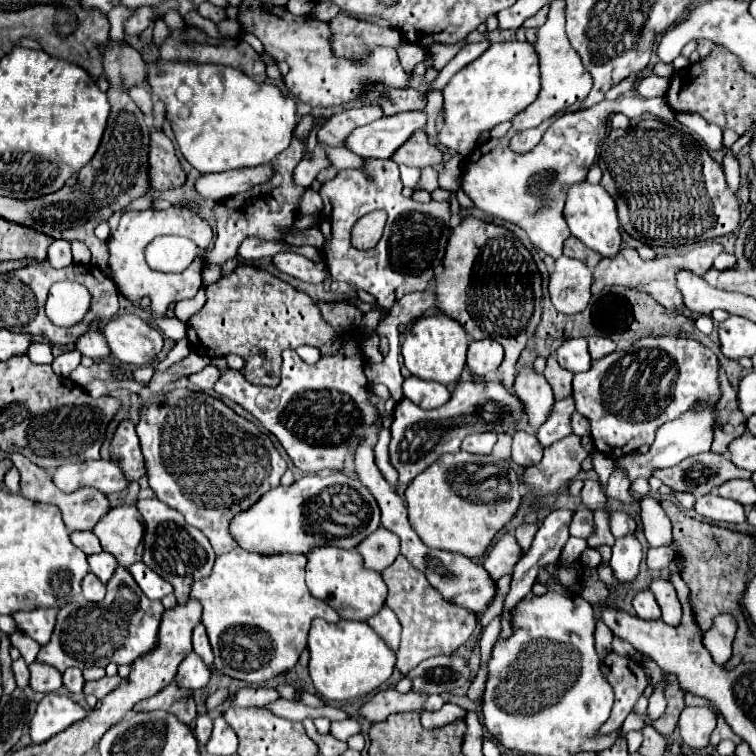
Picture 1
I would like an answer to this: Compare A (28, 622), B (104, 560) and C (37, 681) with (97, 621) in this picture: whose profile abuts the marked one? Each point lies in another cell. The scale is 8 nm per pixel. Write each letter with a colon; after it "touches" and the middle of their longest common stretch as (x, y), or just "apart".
A: touches (53, 628)
B: touches (112, 574)
C: touches (49, 665)

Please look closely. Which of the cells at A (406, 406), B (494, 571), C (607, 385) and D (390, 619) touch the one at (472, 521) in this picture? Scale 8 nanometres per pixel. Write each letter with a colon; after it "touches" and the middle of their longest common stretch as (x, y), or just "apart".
A: touches (429, 465)
B: touches (491, 543)
C: apart
D: apart

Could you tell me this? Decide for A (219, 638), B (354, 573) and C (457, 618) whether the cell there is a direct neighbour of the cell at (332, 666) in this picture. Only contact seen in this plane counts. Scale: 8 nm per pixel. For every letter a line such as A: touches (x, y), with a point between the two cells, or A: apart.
A: touches (311, 623)
B: touches (353, 620)
C: touches (395, 659)

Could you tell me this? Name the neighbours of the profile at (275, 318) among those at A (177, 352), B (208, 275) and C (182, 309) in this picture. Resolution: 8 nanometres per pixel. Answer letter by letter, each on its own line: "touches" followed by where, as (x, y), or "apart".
A: touches (189, 344)
B: touches (213, 282)
C: touches (201, 307)

